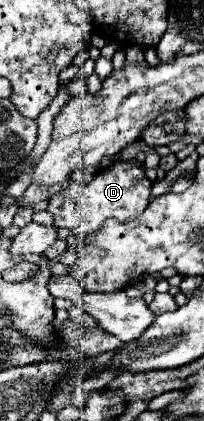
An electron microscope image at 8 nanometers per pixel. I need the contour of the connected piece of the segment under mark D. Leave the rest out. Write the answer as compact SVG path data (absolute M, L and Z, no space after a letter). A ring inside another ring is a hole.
M113 162L101 174L97 174L89 184L73 182L67 190L61 190L49 198L49 212L53 214L53 225L56 228L81 228L83 234L95 232L101 222L107 218L127 220L139 216L147 204L151 194L151 182L145 178L145 168L139 162ZM57 196L57 198L55 198Z

